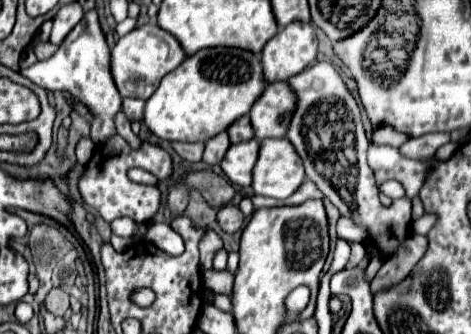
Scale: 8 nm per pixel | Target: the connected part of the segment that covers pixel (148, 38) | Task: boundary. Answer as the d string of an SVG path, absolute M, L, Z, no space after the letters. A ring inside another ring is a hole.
M155 23L135 27L131 33L121 37L111 49L111 75L121 97L149 99L159 87L161 79L171 73L185 59L185 51L173 35L167 35Z

